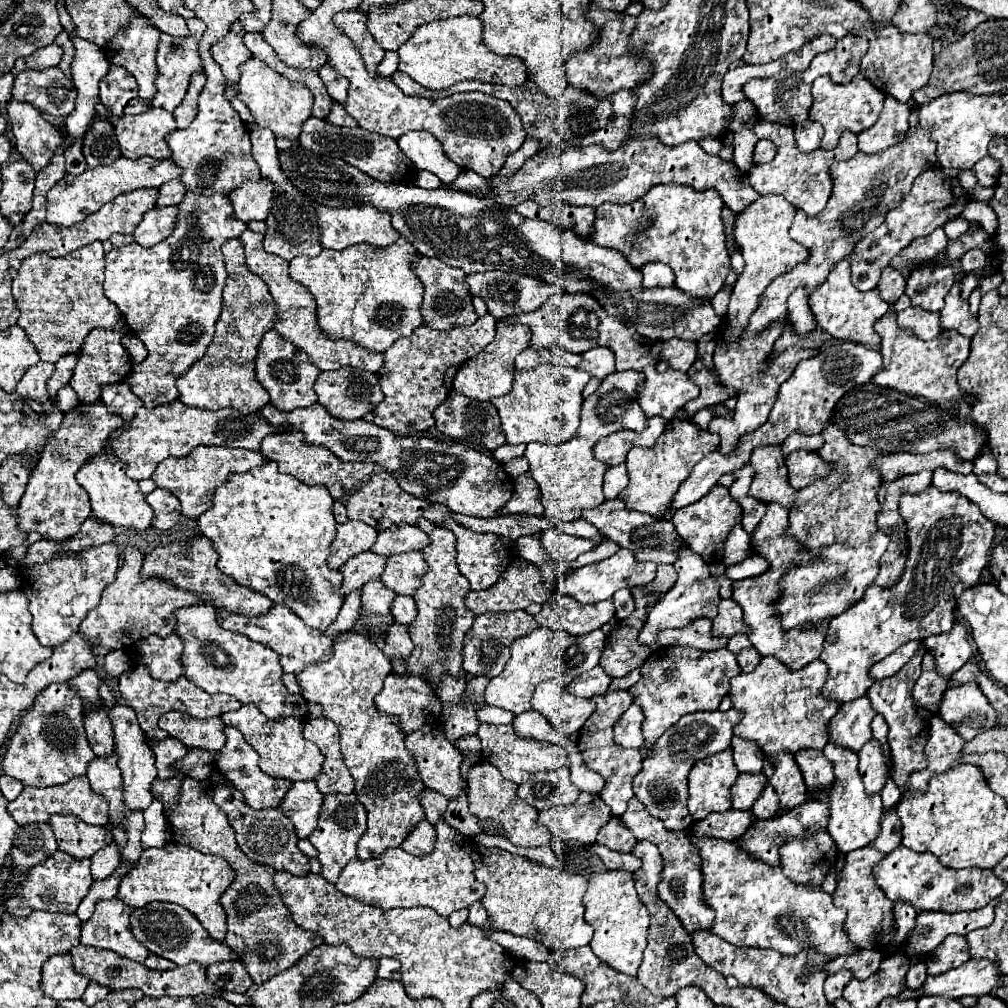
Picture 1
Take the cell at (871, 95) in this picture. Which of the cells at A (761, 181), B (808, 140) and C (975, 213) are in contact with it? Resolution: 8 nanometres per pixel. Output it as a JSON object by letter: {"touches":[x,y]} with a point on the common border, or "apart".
{"A":{"touches":[838,138]},"B":{"touches":[821,128]},"C":"apart"}

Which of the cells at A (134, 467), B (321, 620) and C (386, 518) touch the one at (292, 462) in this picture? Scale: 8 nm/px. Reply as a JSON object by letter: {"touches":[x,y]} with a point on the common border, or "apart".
{"A":{"touches":[264,438]},"B":{"touches":[302,481]},"C":{"touches":[360,484]}}

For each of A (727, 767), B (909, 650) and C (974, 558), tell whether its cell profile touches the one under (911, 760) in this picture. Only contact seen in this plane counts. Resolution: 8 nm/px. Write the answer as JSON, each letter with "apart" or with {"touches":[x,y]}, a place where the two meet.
{"A":"apart","B":{"touches":[902,666]},"C":{"touches":[867,687]}}

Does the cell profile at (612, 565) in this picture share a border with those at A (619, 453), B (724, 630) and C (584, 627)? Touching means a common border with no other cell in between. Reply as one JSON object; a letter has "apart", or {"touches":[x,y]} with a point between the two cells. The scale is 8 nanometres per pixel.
{"A":"apart","B":"apart","C":{"touches":[583,603]}}

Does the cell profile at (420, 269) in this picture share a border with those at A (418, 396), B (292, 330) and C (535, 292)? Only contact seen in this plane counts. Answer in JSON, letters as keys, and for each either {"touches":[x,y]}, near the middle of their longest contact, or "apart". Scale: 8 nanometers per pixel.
{"A":{"touches":[450,328]},"B":"apart","C":{"touches":[467,286]}}

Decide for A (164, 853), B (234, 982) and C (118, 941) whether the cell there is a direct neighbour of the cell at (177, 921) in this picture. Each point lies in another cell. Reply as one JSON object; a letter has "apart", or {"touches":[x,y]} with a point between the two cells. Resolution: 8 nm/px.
{"A":{"touches":[188,911]},"B":{"touches":[222,961]},"C":{"touches":[133,935]}}

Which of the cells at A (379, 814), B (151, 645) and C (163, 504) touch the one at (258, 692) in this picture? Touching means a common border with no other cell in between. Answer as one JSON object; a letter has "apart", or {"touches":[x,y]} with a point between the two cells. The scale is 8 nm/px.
{"A":{"touches":[304,698]},"B":{"touches":[182,651]},"C":"apart"}

